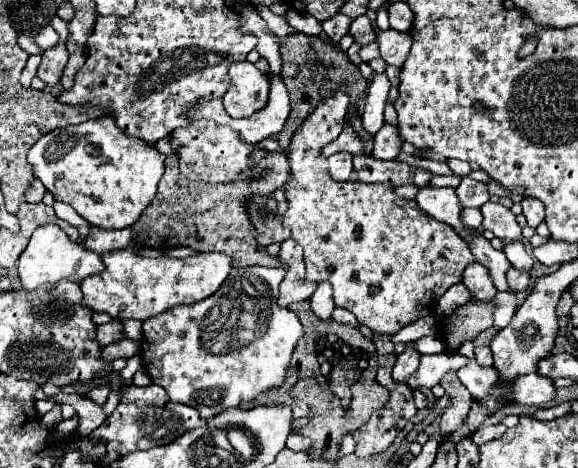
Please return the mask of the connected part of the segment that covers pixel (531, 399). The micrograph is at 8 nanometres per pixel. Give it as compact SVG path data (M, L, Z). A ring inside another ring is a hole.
M535 373L519 375L519 379L511 383L511 395L507 395L507 399L519 405L539 405L539 403L547 403L553 397L555 397L553 381L539 377Z

